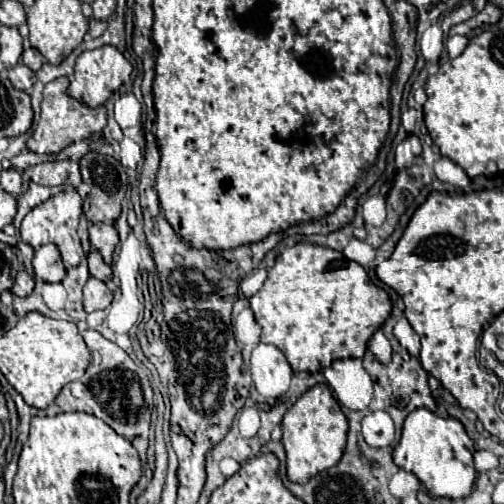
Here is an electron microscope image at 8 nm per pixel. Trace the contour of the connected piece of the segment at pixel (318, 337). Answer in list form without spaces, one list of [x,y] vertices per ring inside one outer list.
[[[297,243],[295,247],[283,251],[277,263],[267,271],[263,287],[249,299],[249,303],[255,313],[255,321],[263,329],[261,343],[279,347],[295,373],[315,373],[327,369],[335,359],[361,359],[367,351],[371,335],[385,323],[391,313],[387,293],[371,283],[359,263],[345,259],[345,255],[339,251],[311,243]]]

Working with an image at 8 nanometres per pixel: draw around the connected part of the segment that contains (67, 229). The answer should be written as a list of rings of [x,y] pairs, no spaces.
[[[67,189],[61,191],[57,195],[53,195],[51,199],[47,199],[45,203],[37,205],[35,209],[31,209],[27,213],[27,217],[21,223],[21,239],[31,245],[33,249],[41,247],[41,245],[57,245],[57,249],[61,251],[63,263],[65,267],[77,267],[83,255],[81,243],[79,243],[79,235],[77,235],[77,225],[79,225],[79,217],[83,213],[83,201],[79,197],[79,193],[75,189]]]

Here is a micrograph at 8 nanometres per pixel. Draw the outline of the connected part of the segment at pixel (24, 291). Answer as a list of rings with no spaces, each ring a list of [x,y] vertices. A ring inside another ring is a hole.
[[[21,271],[21,273],[17,275],[17,279],[15,279],[15,285],[13,285],[11,293],[13,293],[13,295],[17,295],[17,297],[27,297],[27,295],[31,295],[31,293],[33,293],[33,287],[35,287],[33,277],[31,277],[31,275],[27,275],[25,271]]]

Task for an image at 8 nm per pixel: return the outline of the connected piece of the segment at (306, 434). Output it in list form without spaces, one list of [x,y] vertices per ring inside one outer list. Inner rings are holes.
[[[327,383],[311,387],[283,417],[283,447],[287,451],[287,477],[293,483],[307,483],[313,475],[335,467],[345,451],[347,419]]]

